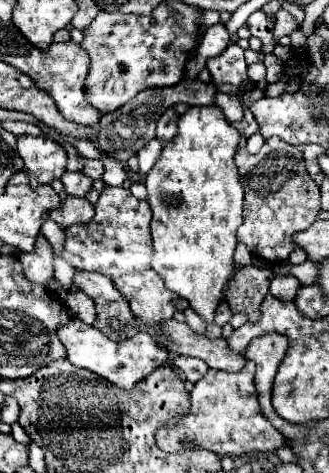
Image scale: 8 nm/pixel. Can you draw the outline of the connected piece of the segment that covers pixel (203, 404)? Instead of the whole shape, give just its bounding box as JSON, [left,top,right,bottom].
[157,360,285,456]

